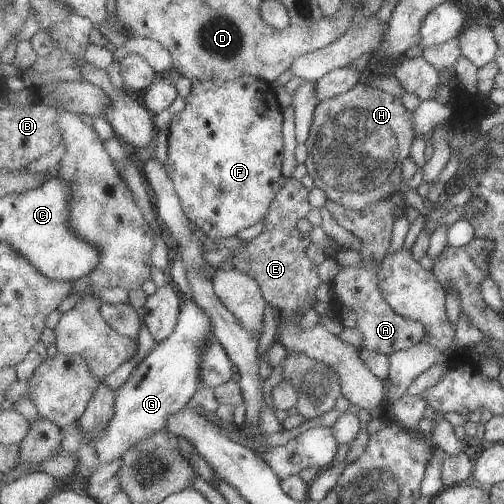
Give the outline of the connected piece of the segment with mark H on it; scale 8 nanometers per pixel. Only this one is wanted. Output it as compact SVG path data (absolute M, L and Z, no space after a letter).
M365 80L359 81L351 90L340 94L339 96L322 100L315 109L314 119L312 122L312 132L309 140L306 142L308 150L305 164L308 166L309 175L313 178L315 186L322 188L331 201L339 203L343 208L362 211L368 206L374 205L379 201L389 199L394 192L399 192L403 184L403 160L409 158L413 140L415 140L415 116L405 105L402 97L396 97L389 93L378 90L374 86L367 84Z

